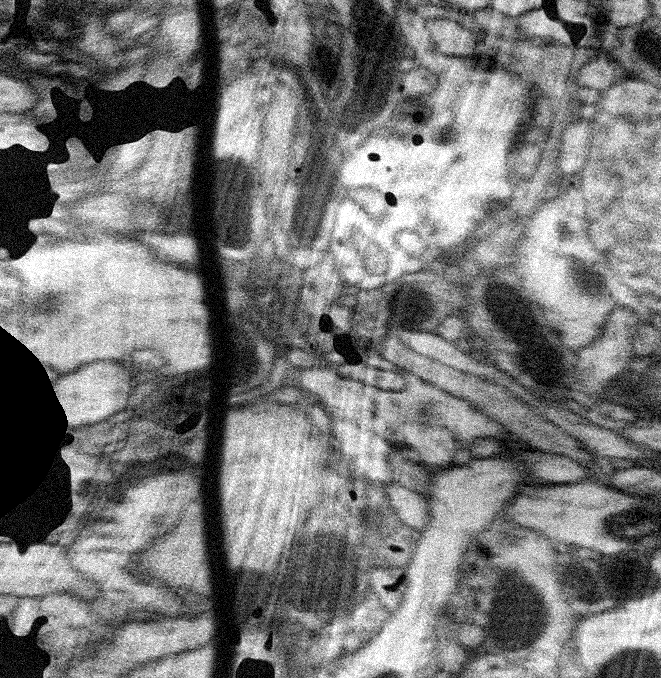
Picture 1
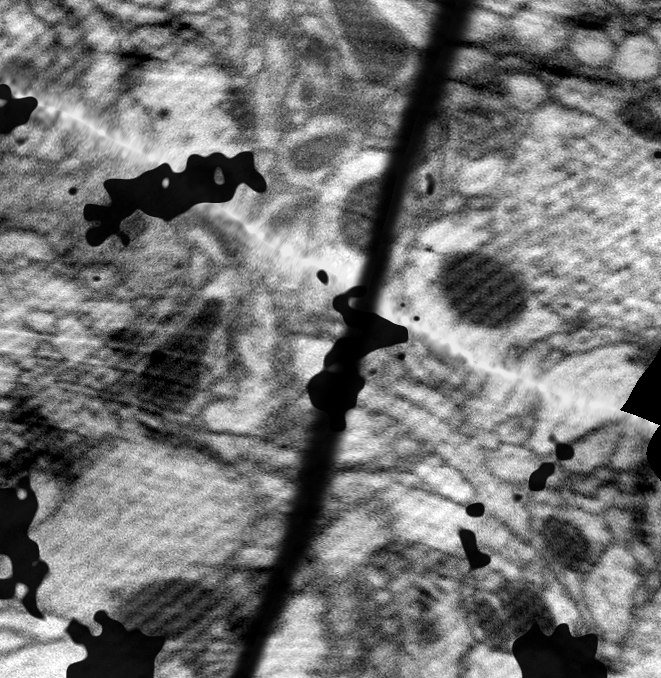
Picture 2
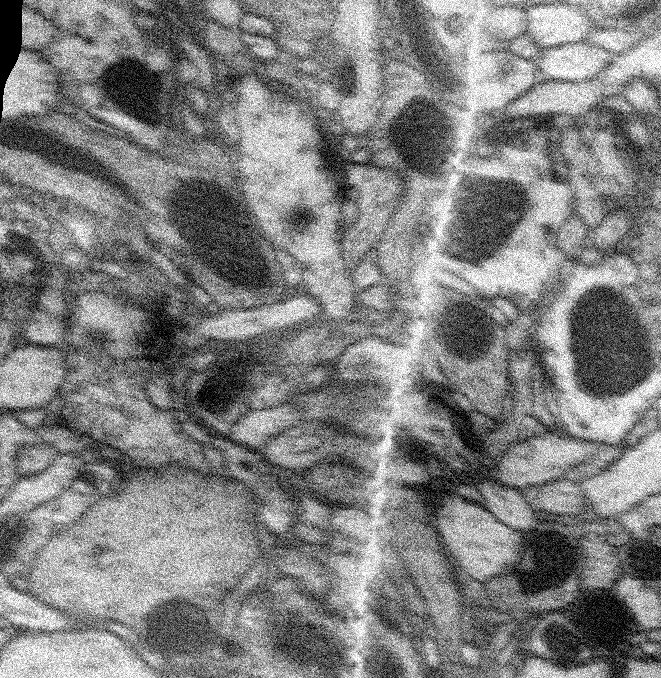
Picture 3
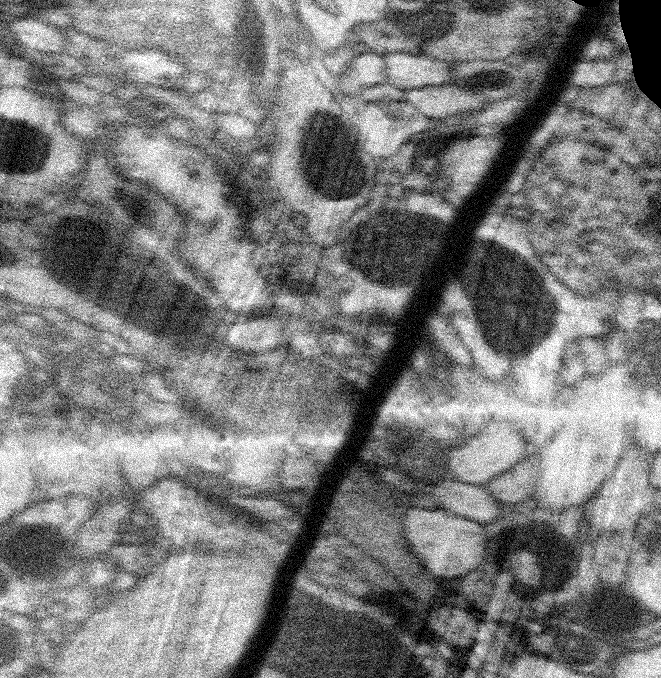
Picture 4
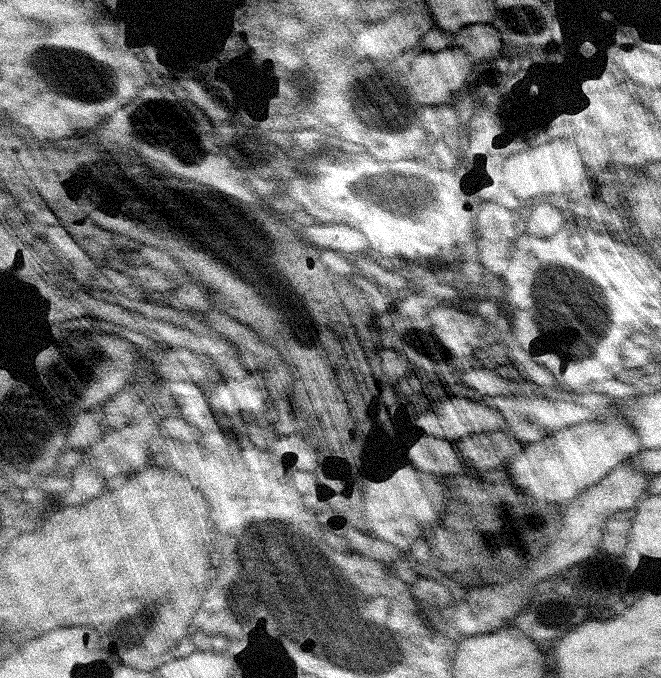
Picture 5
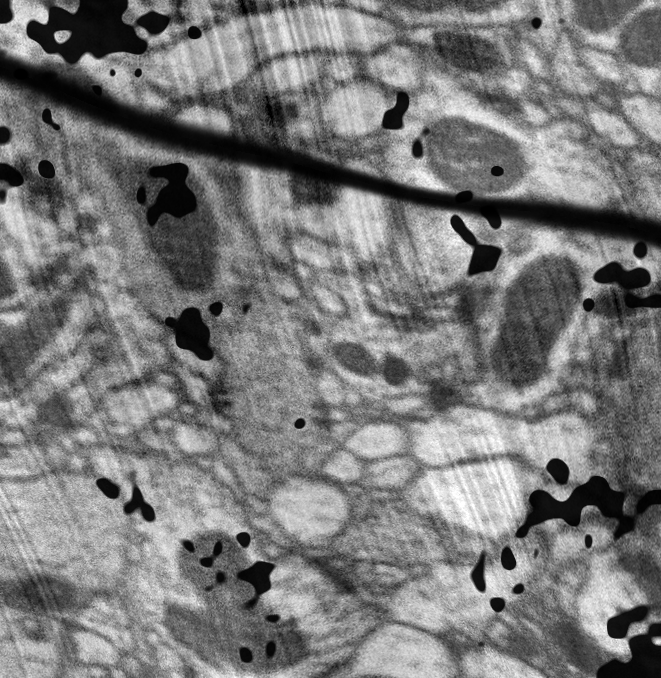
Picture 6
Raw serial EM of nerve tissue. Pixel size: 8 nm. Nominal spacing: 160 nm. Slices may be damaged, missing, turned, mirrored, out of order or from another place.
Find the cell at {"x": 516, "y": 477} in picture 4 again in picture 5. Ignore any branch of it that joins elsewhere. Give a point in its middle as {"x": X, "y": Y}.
{"x": 485, "y": 452}

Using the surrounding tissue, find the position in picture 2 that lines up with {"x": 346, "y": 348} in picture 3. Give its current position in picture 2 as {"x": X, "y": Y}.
{"x": 268, "y": 346}

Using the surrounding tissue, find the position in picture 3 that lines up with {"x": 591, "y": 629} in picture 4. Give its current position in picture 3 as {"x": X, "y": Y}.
{"x": 588, "y": 631}

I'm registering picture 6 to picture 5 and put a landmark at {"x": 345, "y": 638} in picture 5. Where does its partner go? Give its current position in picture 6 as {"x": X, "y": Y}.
{"x": 261, "y": 648}

